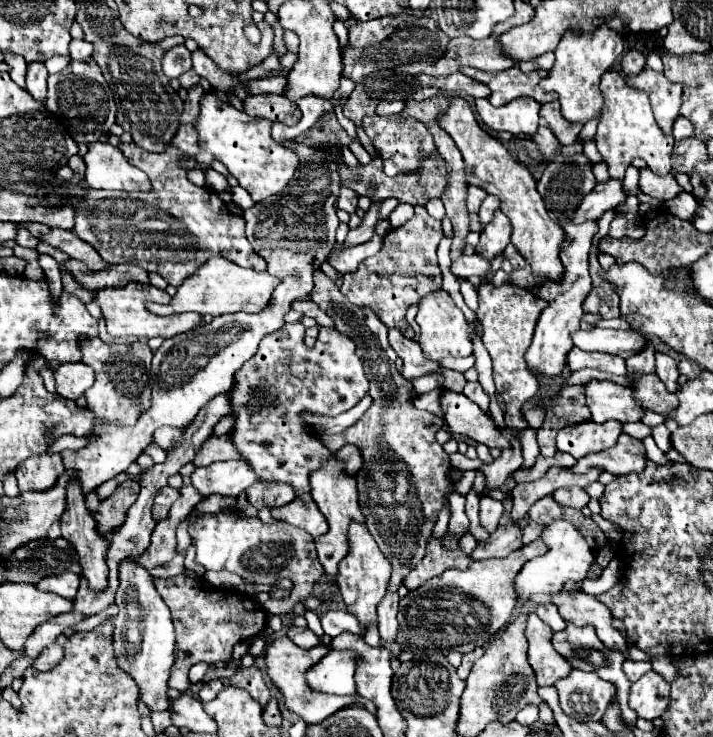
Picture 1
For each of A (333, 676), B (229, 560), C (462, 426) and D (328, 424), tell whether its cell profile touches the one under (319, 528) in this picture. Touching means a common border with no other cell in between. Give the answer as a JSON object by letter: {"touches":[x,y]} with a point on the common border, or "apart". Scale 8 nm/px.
{"A":"apart","B":{"touches":[296,527]},"C":"apart","D":"apart"}

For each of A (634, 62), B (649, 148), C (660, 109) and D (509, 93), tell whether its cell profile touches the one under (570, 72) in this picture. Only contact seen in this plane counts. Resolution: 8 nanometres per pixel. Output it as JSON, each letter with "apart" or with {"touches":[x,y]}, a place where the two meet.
{"A":{"touches":[621,55]},"B":{"touches":[600,90]},"C":"apart","D":{"touches":[550,91]}}

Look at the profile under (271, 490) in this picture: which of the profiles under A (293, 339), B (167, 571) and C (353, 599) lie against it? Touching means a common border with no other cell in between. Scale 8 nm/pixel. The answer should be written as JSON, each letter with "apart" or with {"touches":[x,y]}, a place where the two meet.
{"A":{"touches":[281,482]},"B":"apart","C":"apart"}

